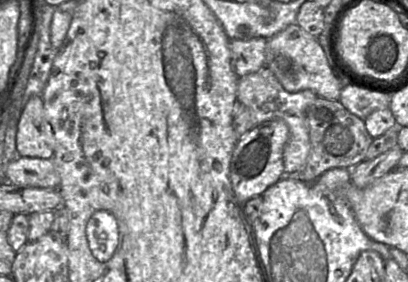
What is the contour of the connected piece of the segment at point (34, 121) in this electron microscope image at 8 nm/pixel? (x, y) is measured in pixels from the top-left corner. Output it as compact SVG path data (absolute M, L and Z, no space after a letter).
M41 96L31 97L23 108L16 136L17 154L21 157L50 159L55 138L44 114Z

